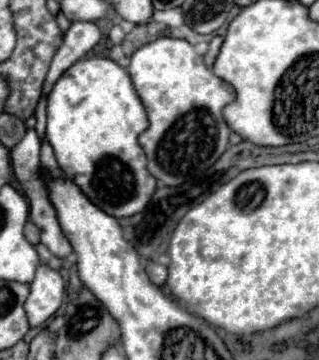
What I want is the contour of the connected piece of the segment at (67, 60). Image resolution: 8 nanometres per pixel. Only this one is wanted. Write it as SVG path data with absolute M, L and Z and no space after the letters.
M73 23L71 29L65 33L63 45L59 47L57 55L53 57L49 75L45 79L43 91L49 93L51 87L55 85L55 81L75 63L79 61L83 55L87 55L101 39L101 31L95 23Z

